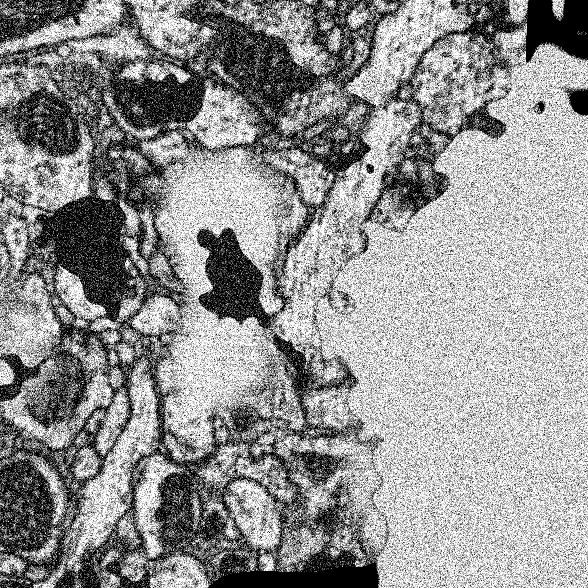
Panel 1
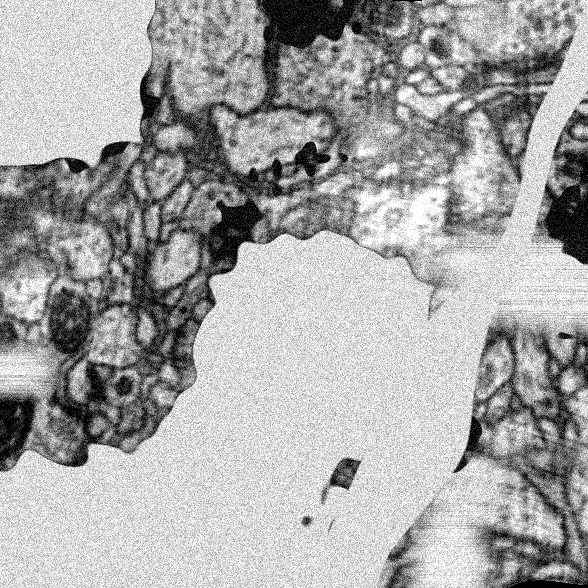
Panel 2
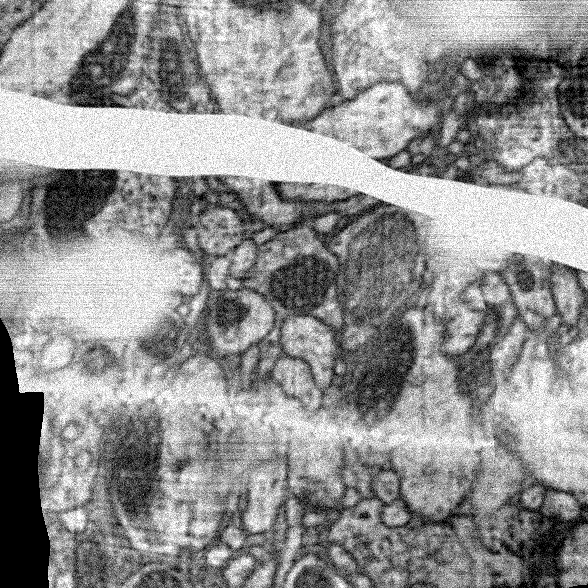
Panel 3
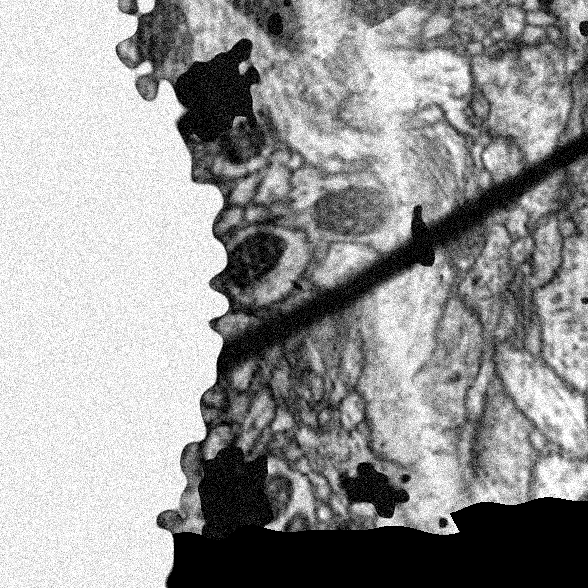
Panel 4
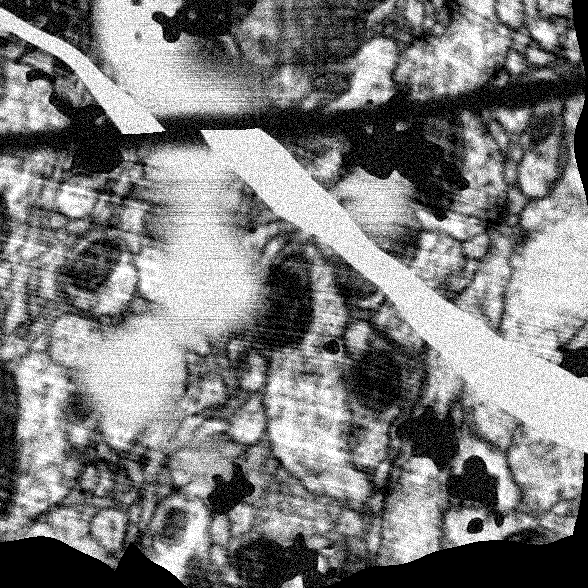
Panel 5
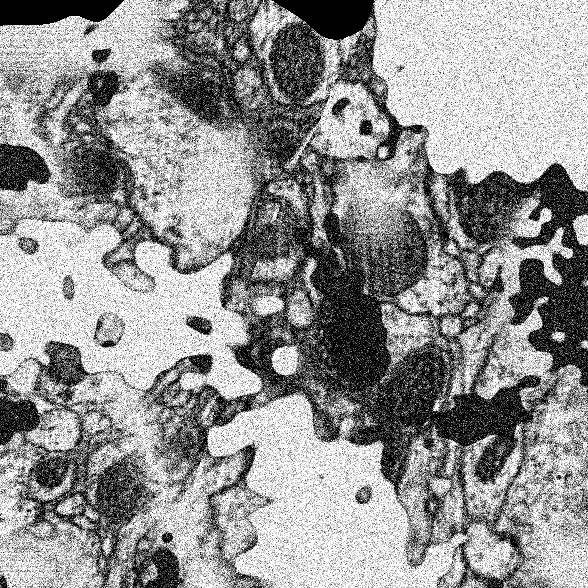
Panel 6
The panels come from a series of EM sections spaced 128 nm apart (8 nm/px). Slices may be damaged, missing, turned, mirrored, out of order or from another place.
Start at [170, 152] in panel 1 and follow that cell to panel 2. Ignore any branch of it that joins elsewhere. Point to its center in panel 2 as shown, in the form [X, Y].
[165, 174]

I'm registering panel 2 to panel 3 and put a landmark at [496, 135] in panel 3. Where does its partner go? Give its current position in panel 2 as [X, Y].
[447, 190]

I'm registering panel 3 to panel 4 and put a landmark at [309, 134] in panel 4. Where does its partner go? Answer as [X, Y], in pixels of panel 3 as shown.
[271, 211]

